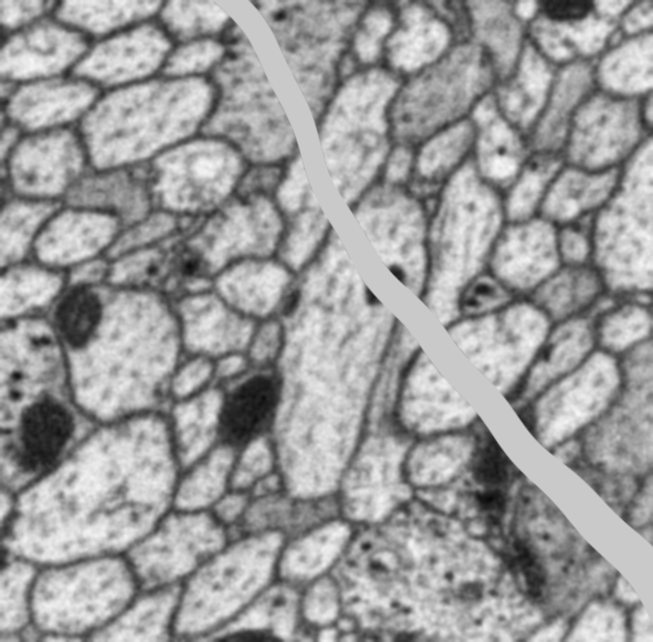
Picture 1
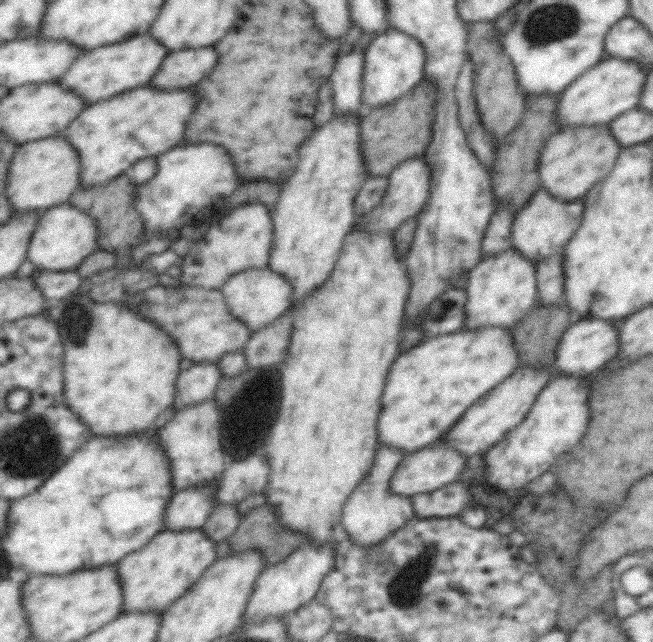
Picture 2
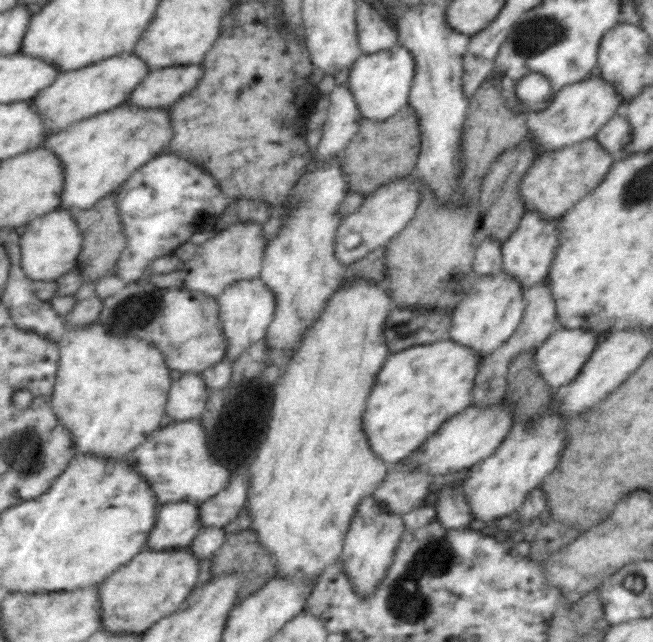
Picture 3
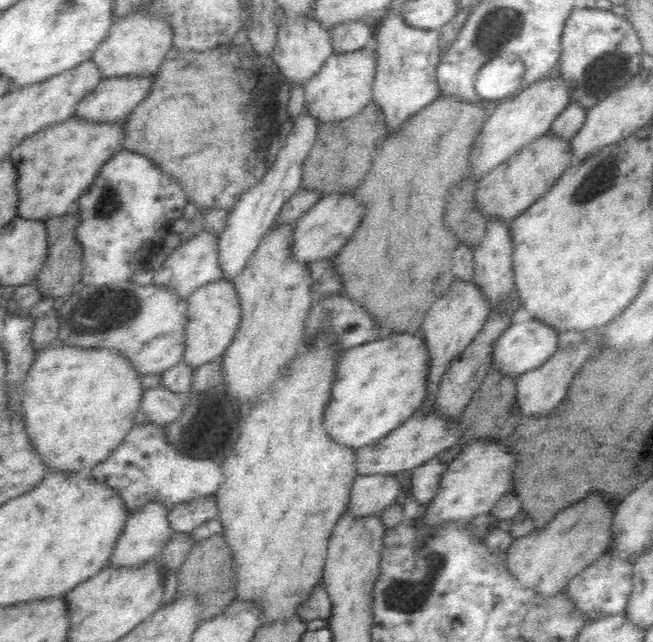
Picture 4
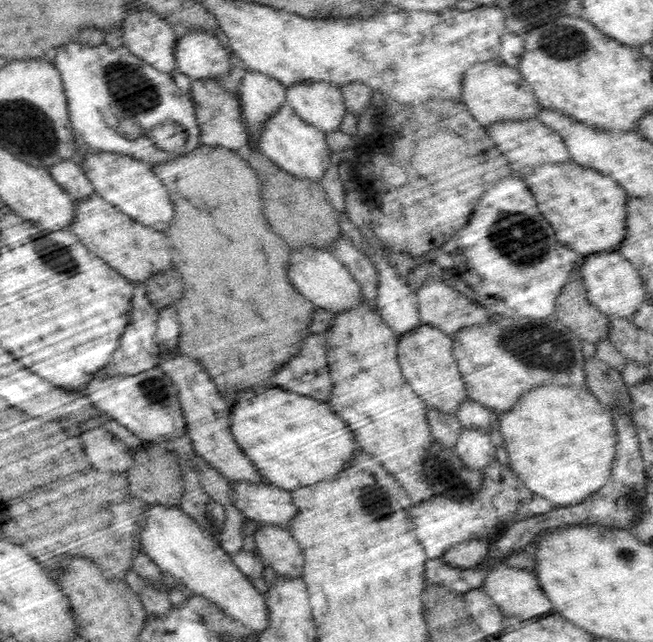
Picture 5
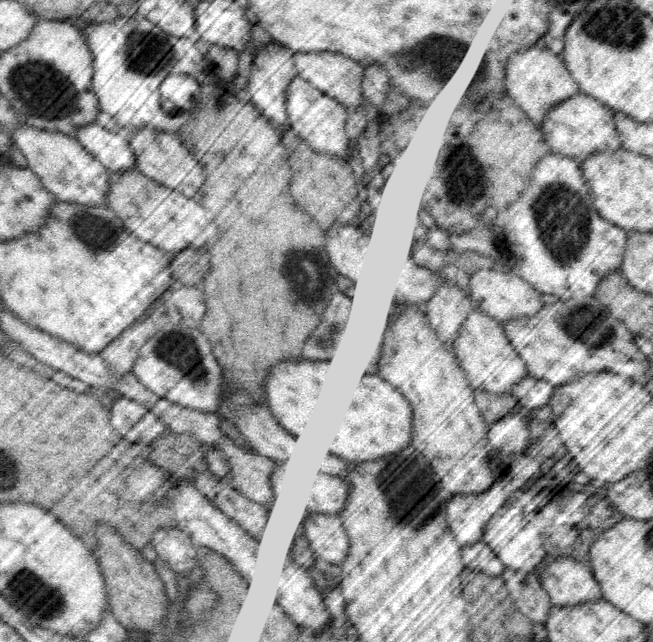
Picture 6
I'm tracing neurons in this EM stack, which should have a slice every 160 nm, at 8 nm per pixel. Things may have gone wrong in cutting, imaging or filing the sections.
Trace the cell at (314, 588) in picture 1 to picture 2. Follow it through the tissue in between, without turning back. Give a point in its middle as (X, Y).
(310, 623)

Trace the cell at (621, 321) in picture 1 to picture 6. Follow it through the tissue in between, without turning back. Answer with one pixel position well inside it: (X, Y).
(176, 363)

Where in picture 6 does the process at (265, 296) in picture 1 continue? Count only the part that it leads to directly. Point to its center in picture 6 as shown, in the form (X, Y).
(491, 365)

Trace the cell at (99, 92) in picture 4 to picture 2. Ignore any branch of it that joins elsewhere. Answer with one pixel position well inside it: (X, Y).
(187, 67)

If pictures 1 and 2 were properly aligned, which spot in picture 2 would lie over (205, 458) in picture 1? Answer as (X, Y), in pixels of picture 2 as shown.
(216, 450)

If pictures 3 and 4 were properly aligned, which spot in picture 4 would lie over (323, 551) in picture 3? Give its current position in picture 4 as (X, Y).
(308, 538)

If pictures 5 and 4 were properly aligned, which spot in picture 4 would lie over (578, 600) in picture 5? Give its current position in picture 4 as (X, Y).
(60, 577)

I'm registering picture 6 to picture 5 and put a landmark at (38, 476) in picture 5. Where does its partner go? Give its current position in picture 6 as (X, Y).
(46, 429)

